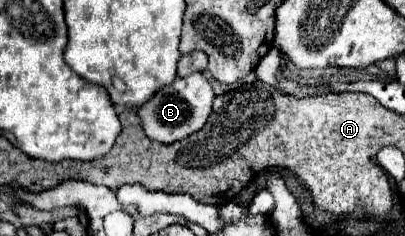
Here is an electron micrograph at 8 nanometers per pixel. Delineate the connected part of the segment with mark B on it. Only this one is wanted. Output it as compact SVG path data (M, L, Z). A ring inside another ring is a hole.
M192 73L184 79L178 77L172 85L160 89L146 105L136 109L136 113L150 139L160 141L160 143L174 143L174 141L180 141L196 131L200 131L206 125L214 97L216 95L214 95L210 83L206 81L206 77L202 73Z

